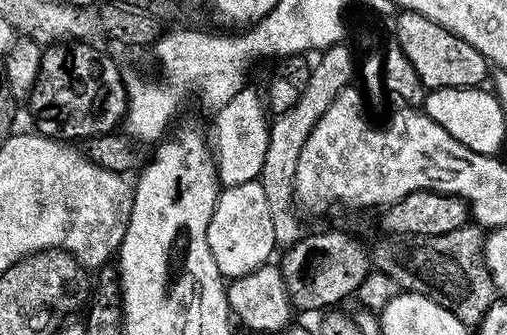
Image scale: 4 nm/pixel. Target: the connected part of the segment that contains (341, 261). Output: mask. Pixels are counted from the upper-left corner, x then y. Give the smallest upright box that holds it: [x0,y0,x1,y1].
[278,233,370,313]

